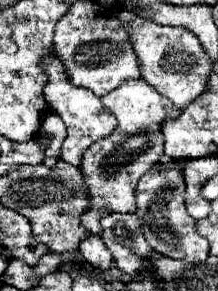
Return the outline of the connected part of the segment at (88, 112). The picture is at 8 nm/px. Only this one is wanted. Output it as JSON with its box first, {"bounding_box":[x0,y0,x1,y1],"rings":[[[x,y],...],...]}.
{"bounding_box":[42,53,116,167],"rings":[[[50,53],[48,57],[42,59],[42,67],[46,69],[48,73],[48,85],[44,87],[44,97],[46,97],[46,103],[60,115],[60,119],[64,121],[66,125],[66,141],[62,145],[62,161],[70,163],[70,165],[76,165],[80,167],[80,161],[82,161],[82,155],[84,151],[94,145],[96,141],[108,137],[114,129],[116,129],[116,117],[108,111],[106,115],[106,109],[102,105],[102,101],[92,95],[90,91],[86,89],[80,89],[80,87],[74,87],[72,83],[68,83],[68,77],[66,77],[66,71],[64,71],[64,65],[58,61],[58,57],[54,53]]]}

